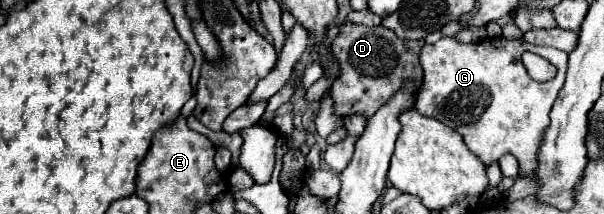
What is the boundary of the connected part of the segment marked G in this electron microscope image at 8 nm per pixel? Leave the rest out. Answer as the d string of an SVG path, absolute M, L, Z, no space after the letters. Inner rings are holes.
M442 37L438 43L422 47L420 65L424 69L424 85L416 95L416 111L458 131L484 165L496 163L504 153L512 153L520 163L520 177L536 171L538 151L550 121L548 113L566 79L568 53L532 45L524 39L484 39L464 45L454 37ZM524 51L548 59L558 69L558 75L548 83L534 81L522 65Z

